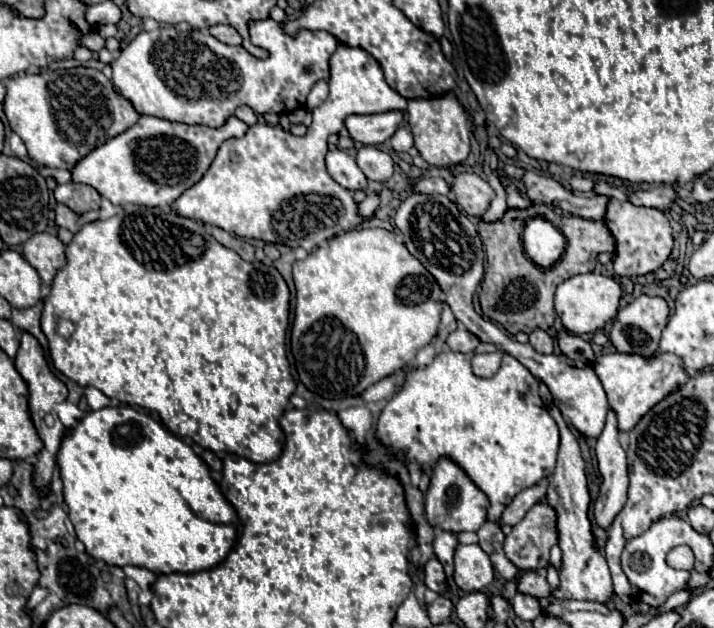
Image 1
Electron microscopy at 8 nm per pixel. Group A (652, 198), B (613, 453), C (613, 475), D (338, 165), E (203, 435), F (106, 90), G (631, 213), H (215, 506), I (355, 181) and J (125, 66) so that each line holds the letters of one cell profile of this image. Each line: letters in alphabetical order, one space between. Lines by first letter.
A
B C
D I
E
F
G
H
J

